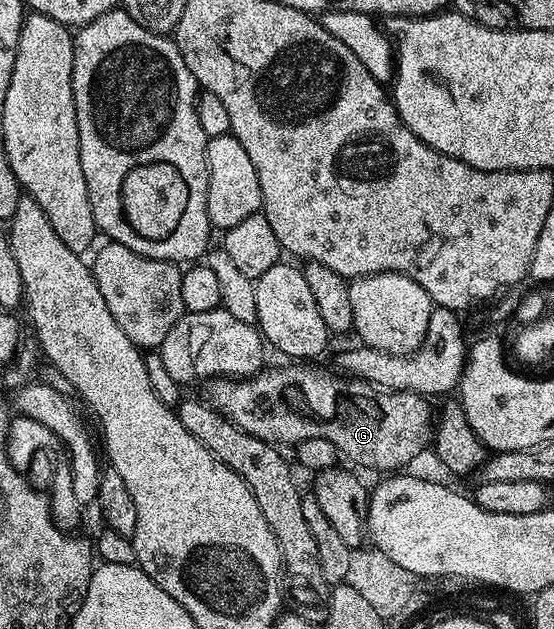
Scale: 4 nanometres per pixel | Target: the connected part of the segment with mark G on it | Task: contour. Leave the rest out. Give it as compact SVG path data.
M283 363L280 369L264 367L254 377L232 379L216 377L206 382L206 400L222 416L228 417L241 431L276 447L294 447L305 439L329 439L339 448L344 458L349 457L367 469L399 471L407 466L415 455L432 444L436 418L431 401L419 393L398 393L392 389L380 389L356 377L340 375L330 368L318 369L315 363Z

